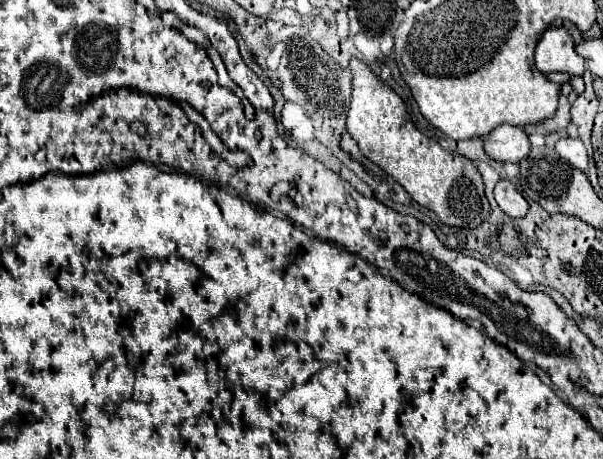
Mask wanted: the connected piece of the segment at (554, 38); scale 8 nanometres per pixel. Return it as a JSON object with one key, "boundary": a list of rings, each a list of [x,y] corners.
{"boundary":[[[565,27],[547,29],[535,49],[535,65],[541,73],[563,71],[569,75],[583,75],[583,61],[575,53],[575,43]]]}

